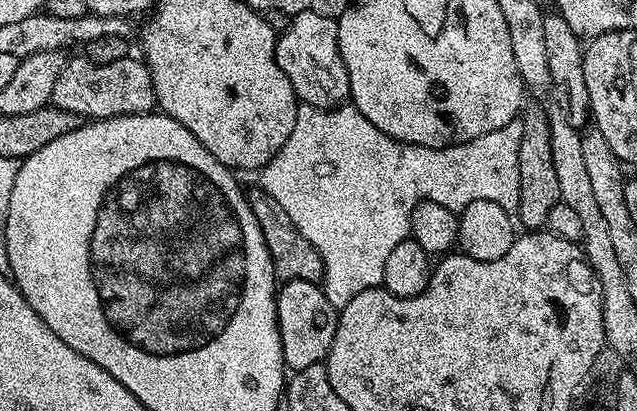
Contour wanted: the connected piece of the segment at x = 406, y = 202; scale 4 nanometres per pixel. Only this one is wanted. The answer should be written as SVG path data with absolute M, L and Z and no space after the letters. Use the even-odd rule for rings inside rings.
M350 101L328 108L300 102L289 141L285 141L278 153L261 168L261 186L285 213L289 213L289 221L297 225L305 241L321 253L323 292L336 309L342 309L357 297L357 293L365 293L365 289L382 284L389 252L410 236L410 214L423 200L447 206L456 213L463 212L473 201L493 201L507 212L517 211L520 184L517 153L521 150L522 124L522 118L517 117L509 121L509 125L501 125L501 129L493 129L493 133L452 147L422 147L390 139Z

